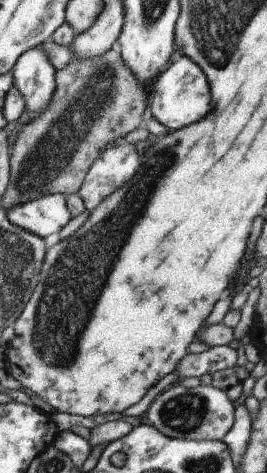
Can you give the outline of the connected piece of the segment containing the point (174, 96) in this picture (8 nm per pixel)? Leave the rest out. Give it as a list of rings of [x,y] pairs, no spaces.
[[[184,55],[174,58],[158,76],[154,84],[151,85],[146,102],[146,116],[157,120],[167,131],[178,130],[183,126],[193,124],[193,122],[199,122],[211,110],[207,80],[199,66]]]

